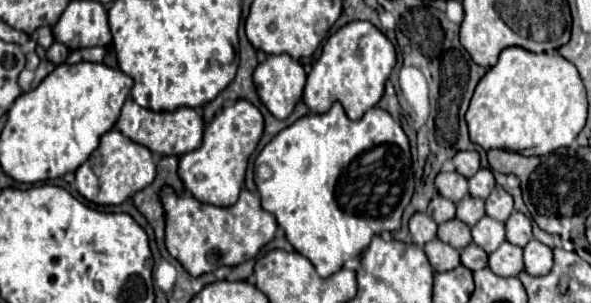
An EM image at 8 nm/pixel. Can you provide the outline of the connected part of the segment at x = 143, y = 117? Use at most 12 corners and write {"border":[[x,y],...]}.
{"border":[[125,101],[115,127],[159,155],[201,145],[203,117]]}

